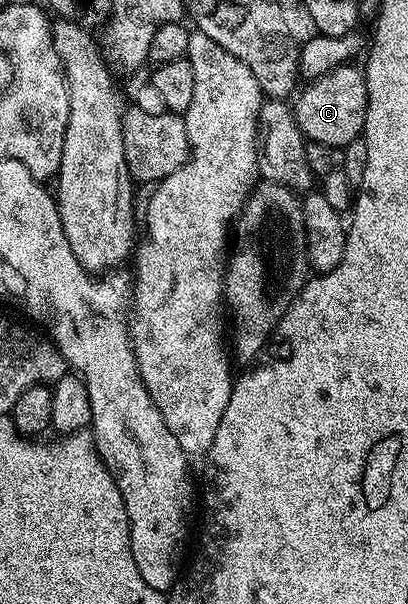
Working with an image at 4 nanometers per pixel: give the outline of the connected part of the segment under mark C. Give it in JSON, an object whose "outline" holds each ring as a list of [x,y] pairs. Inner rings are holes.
{"outline":[[[341,65],[327,71],[325,75],[312,79],[307,85],[309,87],[296,95],[297,102],[292,103],[293,115],[308,141],[343,148],[351,144],[351,140],[362,137],[369,97],[365,71],[360,65],[355,65]]]}

